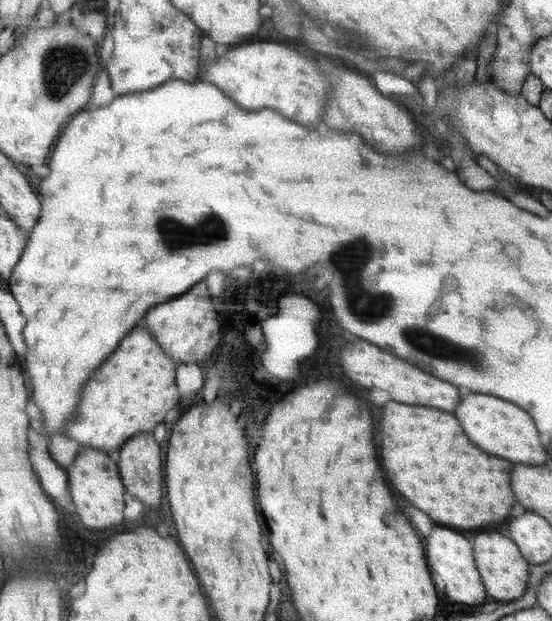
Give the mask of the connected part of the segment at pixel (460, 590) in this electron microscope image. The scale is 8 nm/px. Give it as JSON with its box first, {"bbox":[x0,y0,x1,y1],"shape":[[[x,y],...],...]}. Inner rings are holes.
{"bbox":[427,526,487,604],"shape":[[[437,526],[433,530],[433,534],[427,538],[427,558],[431,562],[433,572],[439,576],[439,580],[445,582],[445,590],[449,594],[449,598],[453,598],[455,602],[463,602],[463,604],[483,604],[487,600],[487,588],[485,588],[485,580],[481,578],[481,572],[477,568],[477,560],[473,554],[473,544],[463,536],[457,534],[449,528],[441,528]]]}

